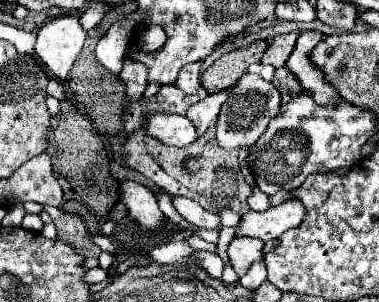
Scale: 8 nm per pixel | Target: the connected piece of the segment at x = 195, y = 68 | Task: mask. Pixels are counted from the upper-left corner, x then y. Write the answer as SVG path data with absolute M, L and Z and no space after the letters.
M188 63L182 67L178 81L174 83L176 87L180 87L184 93L196 95L202 89L202 81L200 81L200 63Z

